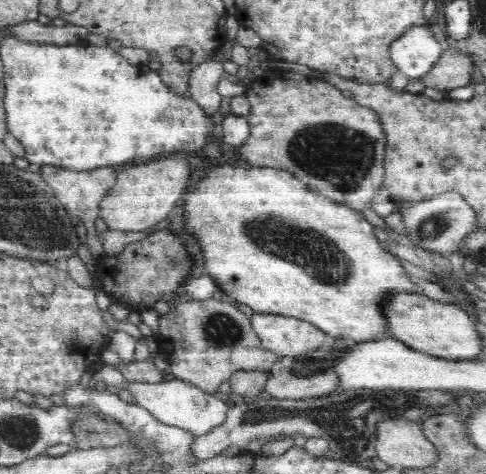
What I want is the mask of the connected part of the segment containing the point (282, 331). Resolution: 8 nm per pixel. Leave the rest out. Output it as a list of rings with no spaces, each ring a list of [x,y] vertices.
[[[254,312],[250,322],[260,337],[262,346],[281,358],[297,357],[333,341],[317,326],[299,318]]]

